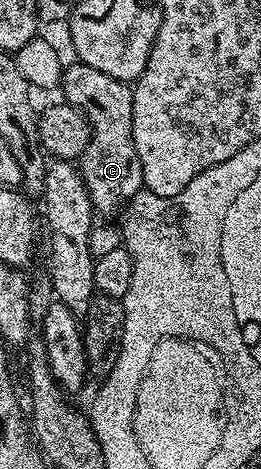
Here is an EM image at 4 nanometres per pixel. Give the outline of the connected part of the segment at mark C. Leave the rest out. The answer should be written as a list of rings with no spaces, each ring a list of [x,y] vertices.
[[[73,61],[60,76],[61,96],[67,103],[81,110],[90,125],[90,143],[85,153],[77,159],[76,165],[86,185],[95,211],[114,214],[123,209],[143,190],[140,156],[132,136],[132,104],[134,91],[127,83],[100,72],[80,61]]]

